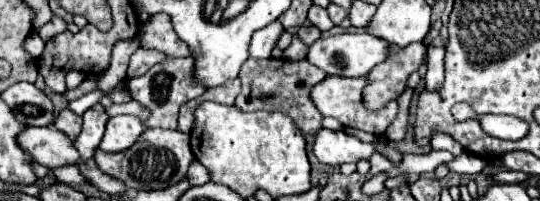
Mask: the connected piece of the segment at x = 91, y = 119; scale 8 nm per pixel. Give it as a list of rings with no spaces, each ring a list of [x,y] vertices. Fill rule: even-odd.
[[[101,104],[91,106],[85,114],[83,114],[83,130],[77,136],[77,140],[73,142],[75,148],[79,150],[79,156],[83,160],[93,158],[93,150],[99,146],[103,132],[105,132],[105,124],[107,124],[109,116],[105,112],[105,108]]]

